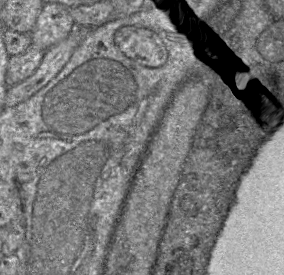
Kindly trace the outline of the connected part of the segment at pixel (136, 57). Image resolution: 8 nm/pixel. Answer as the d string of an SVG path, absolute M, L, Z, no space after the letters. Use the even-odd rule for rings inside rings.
M121 27L114 34L114 43L127 58L144 67L156 68L167 58L160 36L143 27Z

